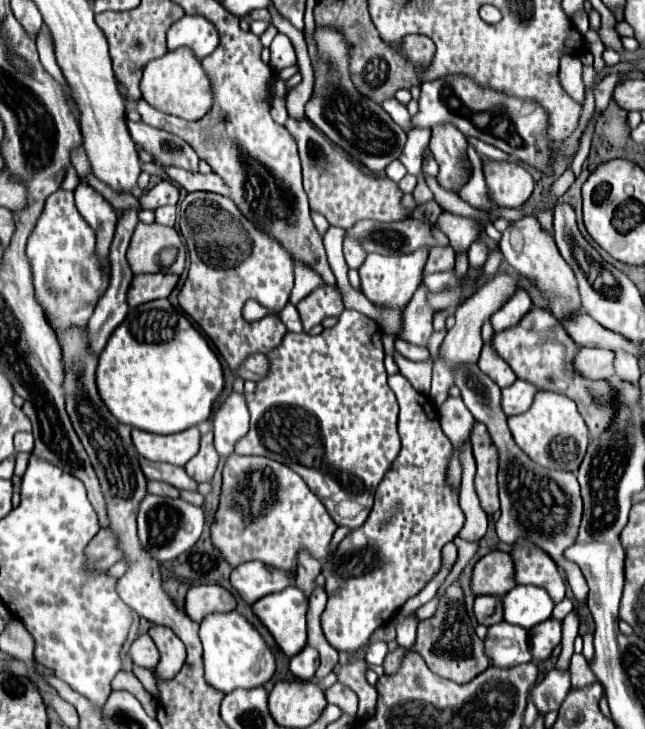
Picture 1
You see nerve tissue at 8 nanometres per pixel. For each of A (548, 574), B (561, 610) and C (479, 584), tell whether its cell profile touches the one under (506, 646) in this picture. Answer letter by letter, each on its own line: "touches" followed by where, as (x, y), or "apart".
A: apart
B: apart
C: apart

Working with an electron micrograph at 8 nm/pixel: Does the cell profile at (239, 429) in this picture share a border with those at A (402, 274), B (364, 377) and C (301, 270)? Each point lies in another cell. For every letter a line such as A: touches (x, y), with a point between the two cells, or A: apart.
A: apart
B: touches (249, 423)
C: apart

